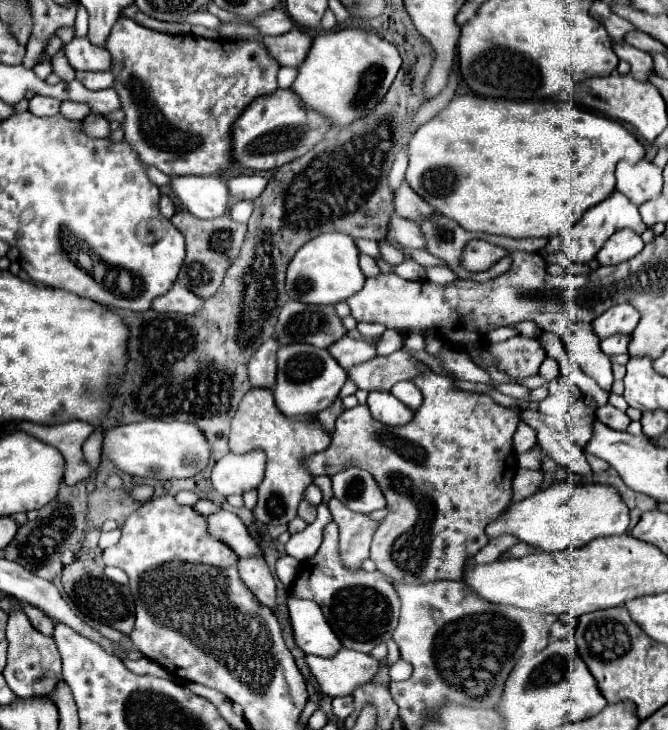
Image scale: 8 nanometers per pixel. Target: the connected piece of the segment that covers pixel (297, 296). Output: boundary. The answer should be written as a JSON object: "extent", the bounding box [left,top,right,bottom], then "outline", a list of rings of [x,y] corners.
{"extent":[286,232,364,304],"outline":[[[328,232],[306,242],[286,272],[286,292],[292,300],[300,300],[304,304],[336,304],[348,300],[364,286],[364,272],[358,264],[358,246],[352,236],[344,232]]]}

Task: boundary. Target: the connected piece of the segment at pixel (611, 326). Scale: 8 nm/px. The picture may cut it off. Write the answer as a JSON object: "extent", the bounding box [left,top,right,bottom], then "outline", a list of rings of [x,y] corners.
{"extent":[592,304,640,338],"outline":[[[616,304],[608,308],[602,316],[598,316],[592,322],[592,328],[600,338],[606,338],[616,332],[632,332],[638,322],[640,322],[640,312],[636,312],[632,304]]]}

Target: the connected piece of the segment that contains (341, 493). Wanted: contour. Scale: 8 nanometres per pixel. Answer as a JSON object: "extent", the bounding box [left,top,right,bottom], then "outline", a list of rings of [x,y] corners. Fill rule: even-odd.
{"extent":[332,468,386,514],"outline":[[[346,468],[332,476],[334,496],[344,502],[350,510],[366,514],[386,506],[386,500],[376,480],[360,468]]]}

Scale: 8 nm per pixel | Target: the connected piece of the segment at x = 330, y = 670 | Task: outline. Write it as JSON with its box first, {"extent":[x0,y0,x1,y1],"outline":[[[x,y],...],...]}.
{"extent":[306,648,386,698],"outline":[[[342,648],[334,658],[306,656],[306,664],[316,676],[322,692],[336,698],[352,694],[360,684],[368,684],[386,660],[376,660],[370,654]]]}

